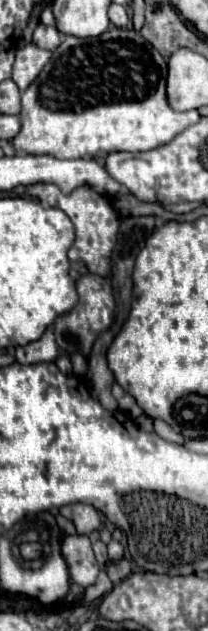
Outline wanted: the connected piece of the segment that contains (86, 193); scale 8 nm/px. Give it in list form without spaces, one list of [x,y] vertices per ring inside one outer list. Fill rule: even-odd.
[[[35,183],[35,185],[29,185],[27,193],[33,195],[33,197],[37,197],[39,201],[51,205],[51,207],[63,209],[69,215],[69,219],[73,221],[77,237],[75,237],[75,243],[73,243],[73,247],[69,251],[69,259],[75,261],[75,263],[85,265],[95,275],[111,277],[111,253],[115,249],[117,231],[119,231],[119,225],[121,225],[121,215],[113,207],[111,197],[97,193],[91,187],[87,187],[87,185],[77,187],[75,191],[71,191],[69,195],[65,195],[53,183]]]

